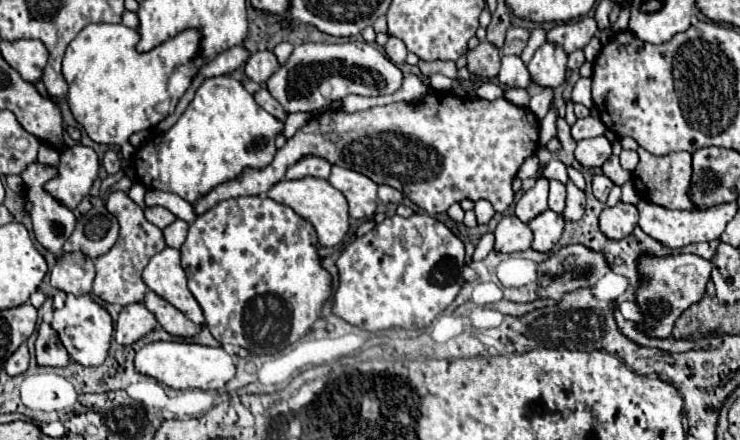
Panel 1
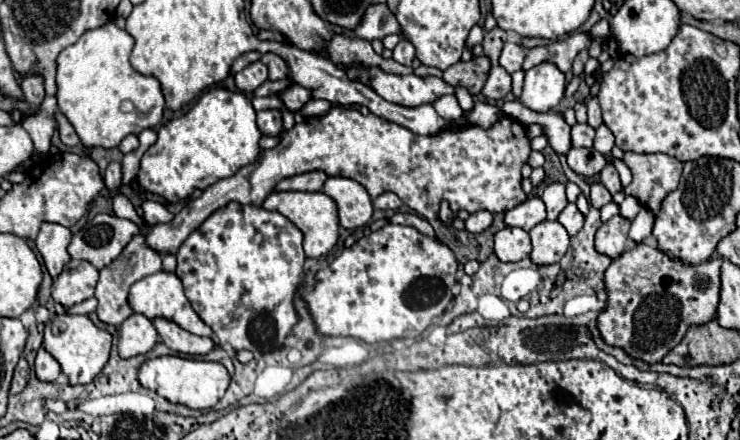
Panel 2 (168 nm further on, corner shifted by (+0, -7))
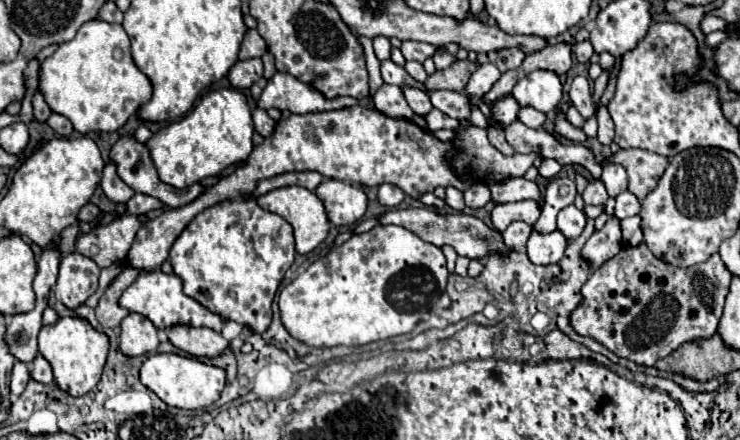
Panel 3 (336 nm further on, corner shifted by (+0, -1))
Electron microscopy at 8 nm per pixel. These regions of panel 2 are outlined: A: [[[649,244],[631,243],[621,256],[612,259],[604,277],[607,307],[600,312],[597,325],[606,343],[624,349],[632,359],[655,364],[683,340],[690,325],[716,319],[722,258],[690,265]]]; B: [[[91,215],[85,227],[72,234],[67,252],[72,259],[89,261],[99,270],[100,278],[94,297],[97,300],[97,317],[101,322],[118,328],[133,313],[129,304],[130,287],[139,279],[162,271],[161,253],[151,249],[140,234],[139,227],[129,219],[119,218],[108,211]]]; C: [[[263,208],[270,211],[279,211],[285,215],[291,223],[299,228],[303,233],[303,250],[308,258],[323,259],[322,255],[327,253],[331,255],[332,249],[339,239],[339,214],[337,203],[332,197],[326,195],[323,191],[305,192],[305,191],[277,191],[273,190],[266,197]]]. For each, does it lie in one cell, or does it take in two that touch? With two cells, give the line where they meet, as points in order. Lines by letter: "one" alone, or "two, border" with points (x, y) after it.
A: one
B: two, border (139, 234), (135, 234), (115, 258), (99, 270)
C: one

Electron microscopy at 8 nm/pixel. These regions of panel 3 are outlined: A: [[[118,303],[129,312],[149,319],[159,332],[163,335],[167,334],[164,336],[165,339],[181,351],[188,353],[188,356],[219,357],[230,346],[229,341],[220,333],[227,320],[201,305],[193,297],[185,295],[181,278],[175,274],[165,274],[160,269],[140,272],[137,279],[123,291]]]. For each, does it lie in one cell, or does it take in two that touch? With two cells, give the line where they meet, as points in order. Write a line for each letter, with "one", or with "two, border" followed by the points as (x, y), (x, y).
A: two, border (162, 332), (168, 326), (174, 324), (196, 327), (206, 326), (219, 332)

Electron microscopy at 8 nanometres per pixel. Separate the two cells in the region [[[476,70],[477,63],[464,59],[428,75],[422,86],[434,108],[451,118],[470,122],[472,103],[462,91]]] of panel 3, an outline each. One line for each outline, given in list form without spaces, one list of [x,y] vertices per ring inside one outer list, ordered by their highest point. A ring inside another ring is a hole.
[[[469,59],[456,60],[450,67],[436,70],[422,84],[426,91],[451,90],[462,92],[469,76],[477,70],[477,63]]]
[[[440,90],[426,93],[434,108],[451,118],[470,122],[472,103],[463,92]]]

